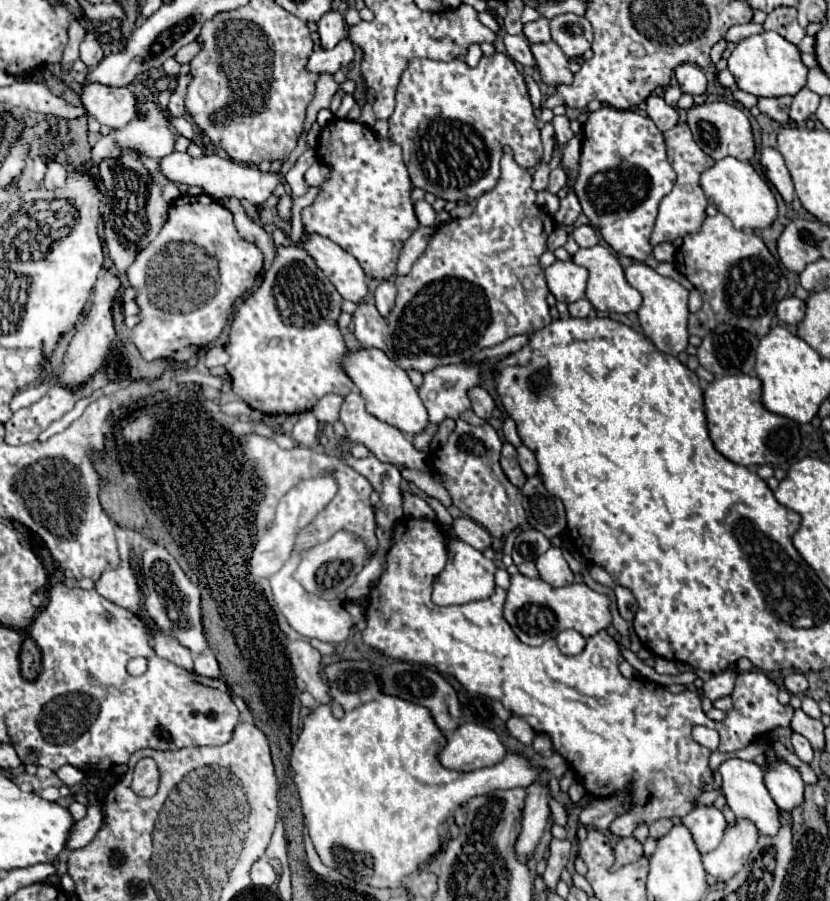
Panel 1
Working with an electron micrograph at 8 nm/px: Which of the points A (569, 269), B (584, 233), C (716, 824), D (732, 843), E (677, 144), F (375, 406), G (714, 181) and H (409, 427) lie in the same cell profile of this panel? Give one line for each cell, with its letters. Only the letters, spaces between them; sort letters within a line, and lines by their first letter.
A
B
C
D
E
F H
G

